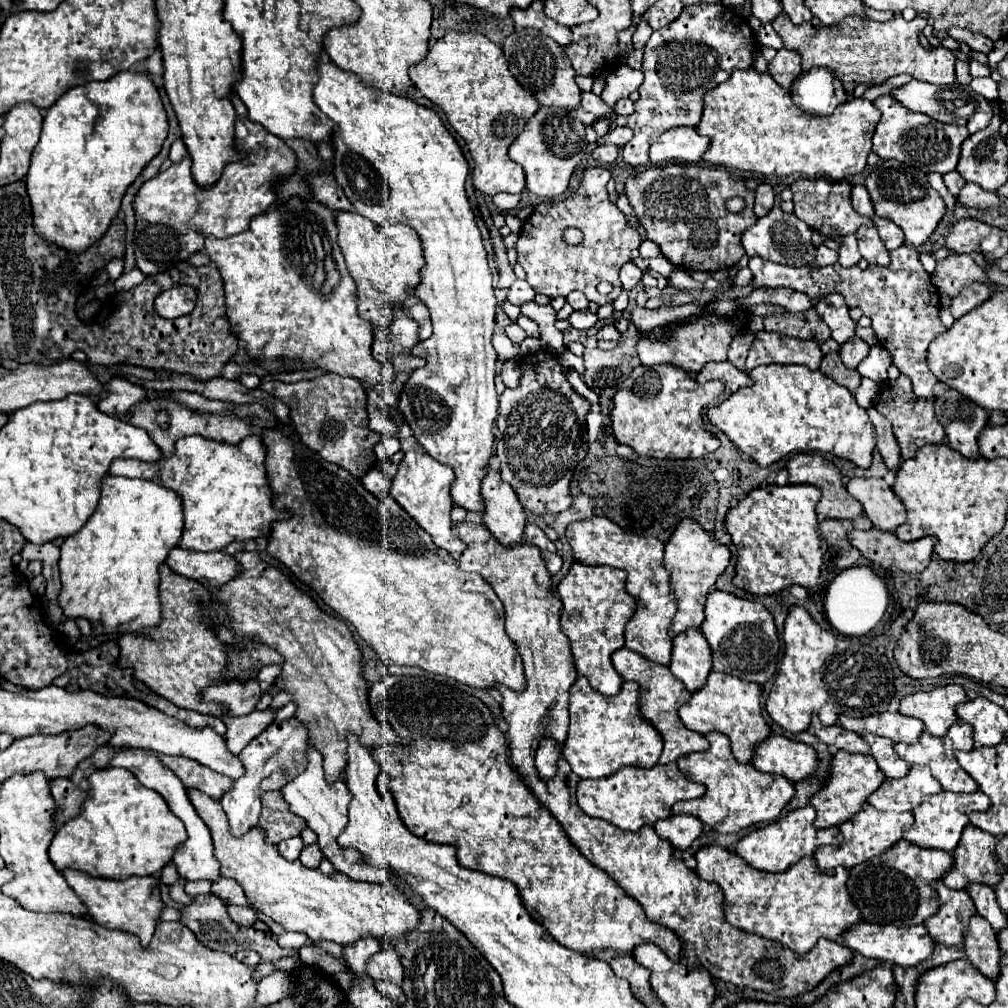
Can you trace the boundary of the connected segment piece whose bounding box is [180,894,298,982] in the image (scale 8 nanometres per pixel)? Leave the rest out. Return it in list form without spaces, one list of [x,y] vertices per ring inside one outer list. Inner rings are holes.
[[[200,894],[194,898],[194,902],[190,906],[186,906],[182,910],[182,924],[188,926],[196,940],[200,940],[206,948],[210,946],[212,950],[216,952],[240,952],[240,948],[250,948],[254,952],[260,954],[260,964],[256,966],[256,972],[254,972],[254,980],[262,980],[264,976],[276,972],[278,968],[274,968],[274,962],[280,960],[282,956],[298,956],[298,950],[296,948],[282,948],[278,946],[276,942],[276,936],[272,932],[260,932],[260,930],[254,930],[254,928],[244,928],[244,926],[238,926],[230,920],[228,912],[226,912],[226,904],[214,896],[214,894]]]

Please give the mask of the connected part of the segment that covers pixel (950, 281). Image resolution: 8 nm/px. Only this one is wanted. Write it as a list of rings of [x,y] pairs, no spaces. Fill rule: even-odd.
[[[950,254],[948,258],[936,264],[936,270],[932,272],[932,282],[942,294],[948,294],[950,298],[954,298],[962,286],[968,286],[972,282],[986,284],[990,280],[984,274],[984,270],[972,260],[972,256]]]

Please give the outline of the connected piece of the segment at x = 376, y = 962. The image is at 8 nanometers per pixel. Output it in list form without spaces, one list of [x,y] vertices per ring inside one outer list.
[[[384,946],[382,952],[376,952],[374,960],[366,964],[366,970],[374,980],[390,980],[394,984],[402,984],[404,968],[402,968],[400,956],[390,946]]]

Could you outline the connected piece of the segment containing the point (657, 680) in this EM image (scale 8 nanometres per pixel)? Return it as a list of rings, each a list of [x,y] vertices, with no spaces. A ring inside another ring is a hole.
[[[620,648],[612,654],[612,664],[616,668],[616,672],[624,678],[624,680],[636,680],[640,684],[640,704],[642,704],[642,716],[646,720],[650,720],[654,724],[654,728],[662,734],[664,738],[664,752],[660,756],[660,764],[670,764],[676,762],[680,756],[688,756],[692,752],[706,752],[710,748],[710,742],[698,734],[688,730],[680,716],[678,716],[678,708],[690,700],[690,692],[686,690],[686,686],[672,676],[668,666],[662,664],[654,664],[650,660],[646,660],[644,656],[628,650],[628,648]]]

